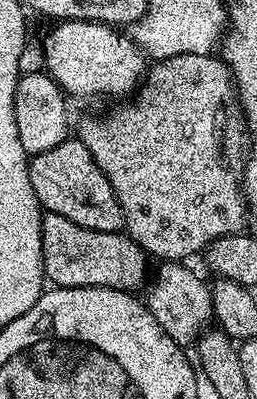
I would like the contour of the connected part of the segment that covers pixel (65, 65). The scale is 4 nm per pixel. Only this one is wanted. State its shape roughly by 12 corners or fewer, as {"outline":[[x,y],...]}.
{"outline":[[64,20],[44,68],[67,97],[126,98],[148,60],[109,24]]}

